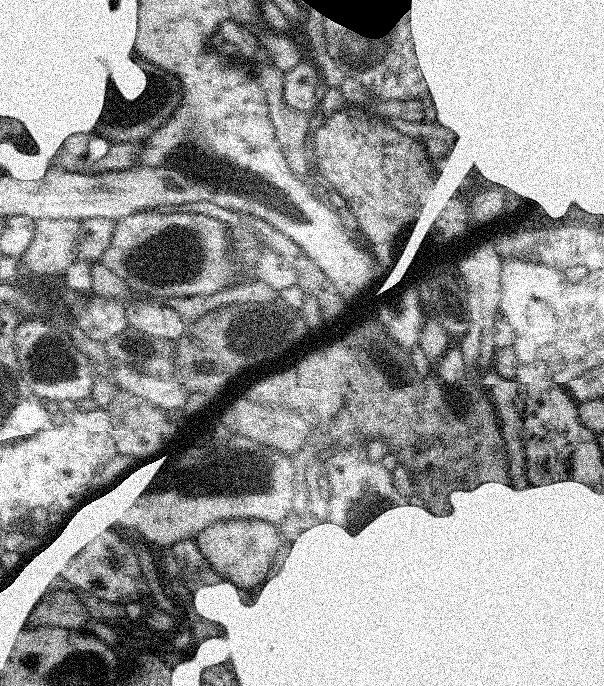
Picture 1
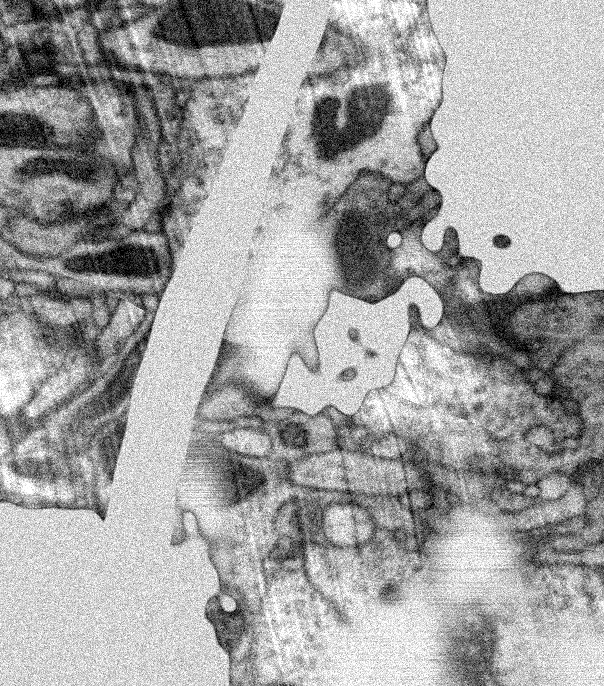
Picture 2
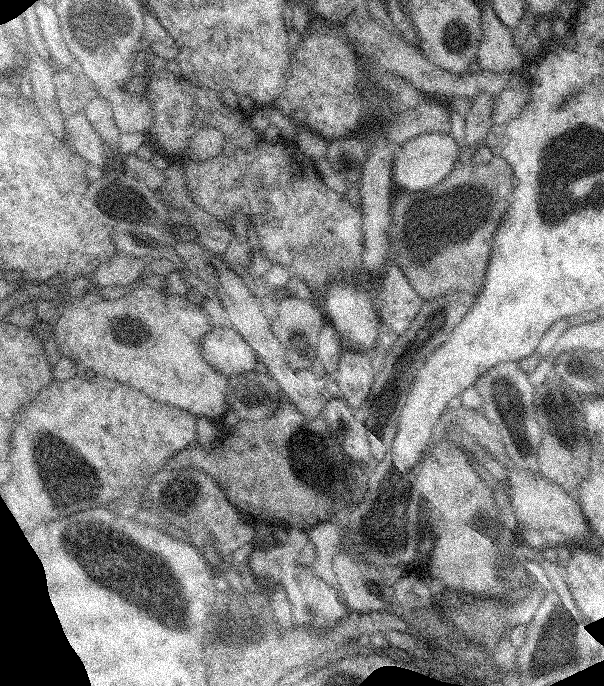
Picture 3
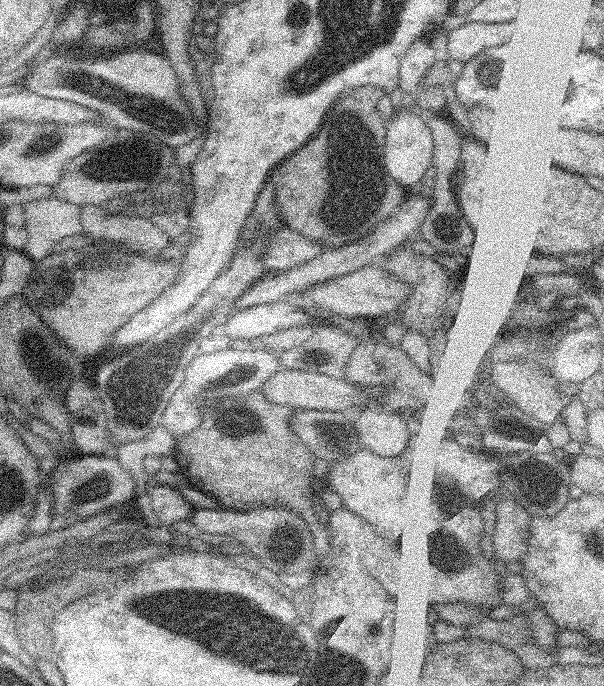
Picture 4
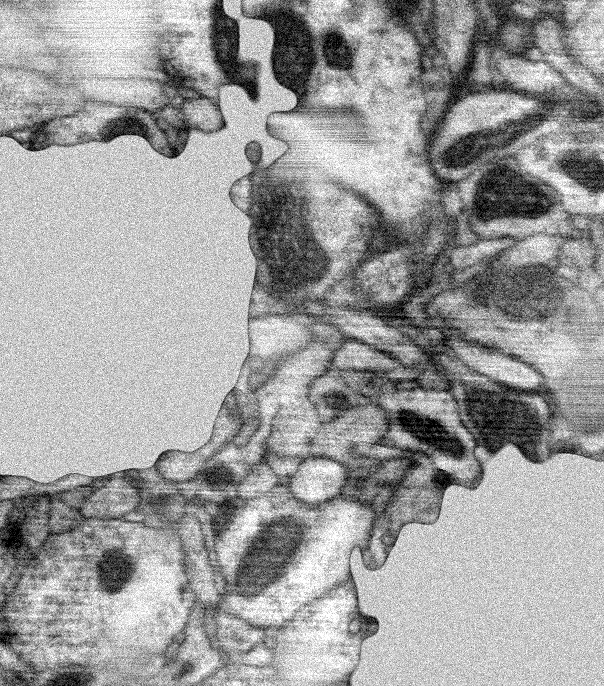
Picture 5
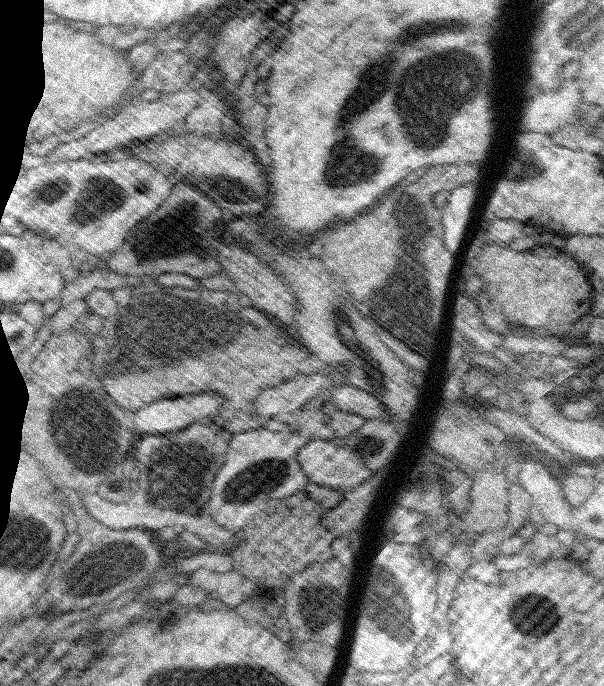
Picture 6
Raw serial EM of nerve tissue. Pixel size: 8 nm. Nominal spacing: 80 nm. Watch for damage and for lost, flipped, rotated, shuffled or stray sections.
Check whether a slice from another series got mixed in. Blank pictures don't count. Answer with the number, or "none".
1

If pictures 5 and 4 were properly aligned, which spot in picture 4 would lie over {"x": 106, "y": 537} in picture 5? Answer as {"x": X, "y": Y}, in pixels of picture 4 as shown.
{"x": 598, "y": 503}

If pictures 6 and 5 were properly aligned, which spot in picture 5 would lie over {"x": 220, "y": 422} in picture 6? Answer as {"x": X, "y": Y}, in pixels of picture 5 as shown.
{"x": 472, "y": 378}

